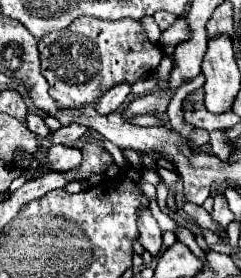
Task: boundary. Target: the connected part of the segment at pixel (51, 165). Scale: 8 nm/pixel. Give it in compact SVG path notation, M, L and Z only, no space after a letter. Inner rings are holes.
M51 145L47 149L45 167L49 171L69 171L81 165L81 151L65 145Z

